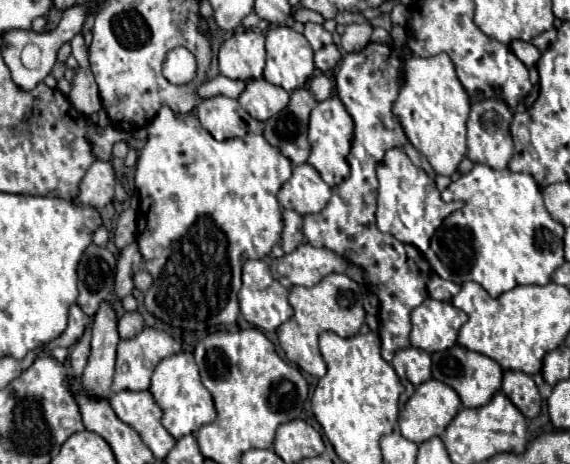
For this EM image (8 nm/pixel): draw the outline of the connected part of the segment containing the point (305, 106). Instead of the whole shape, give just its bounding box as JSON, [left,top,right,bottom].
[263,88,315,164]

